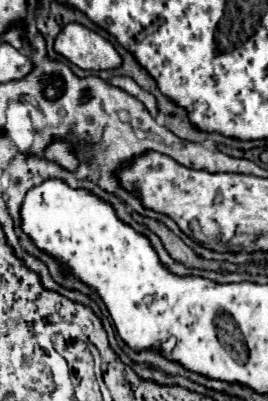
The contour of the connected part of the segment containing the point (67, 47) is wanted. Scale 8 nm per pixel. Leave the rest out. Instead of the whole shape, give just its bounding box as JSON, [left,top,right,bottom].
[54,24,122,70]

